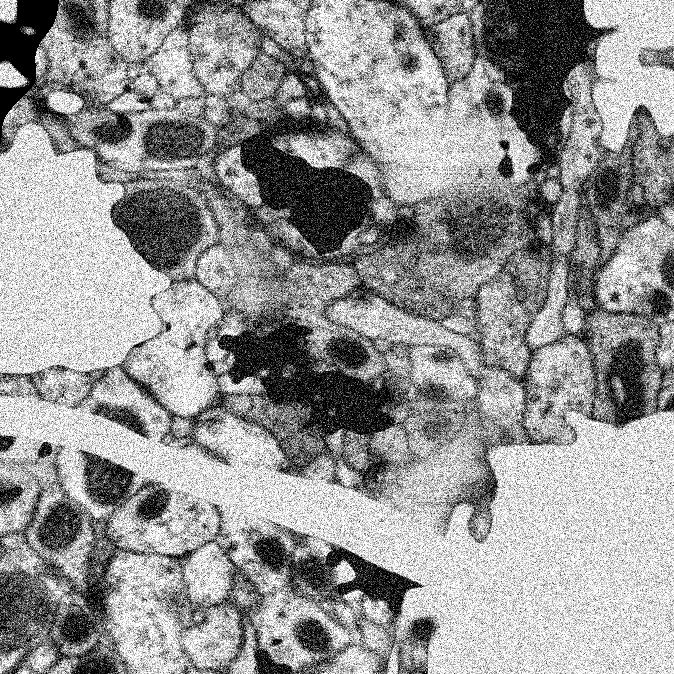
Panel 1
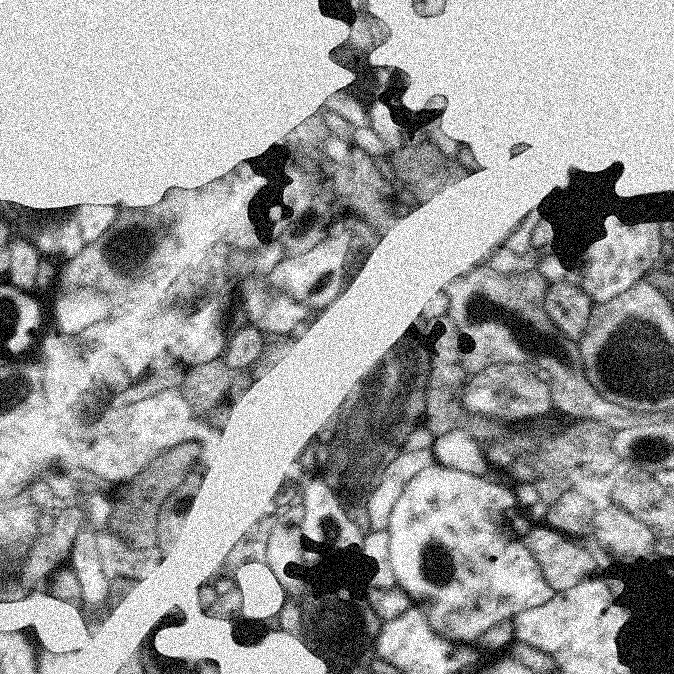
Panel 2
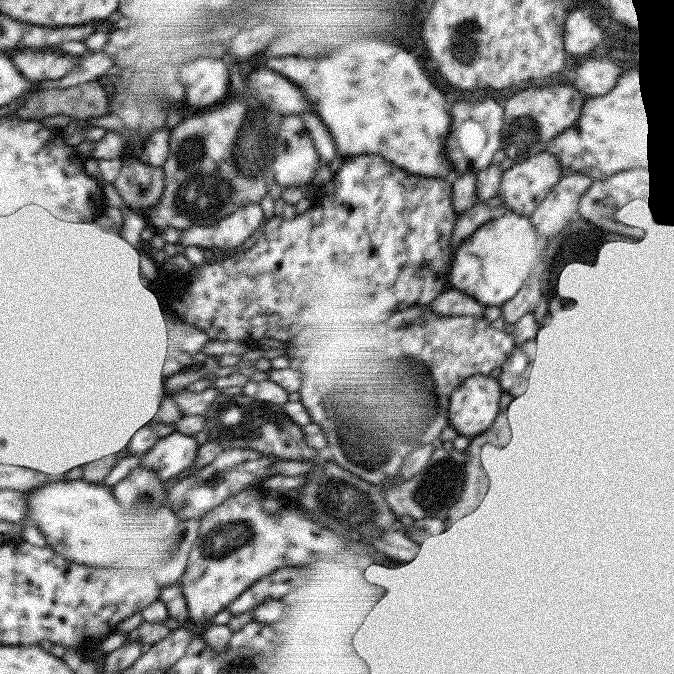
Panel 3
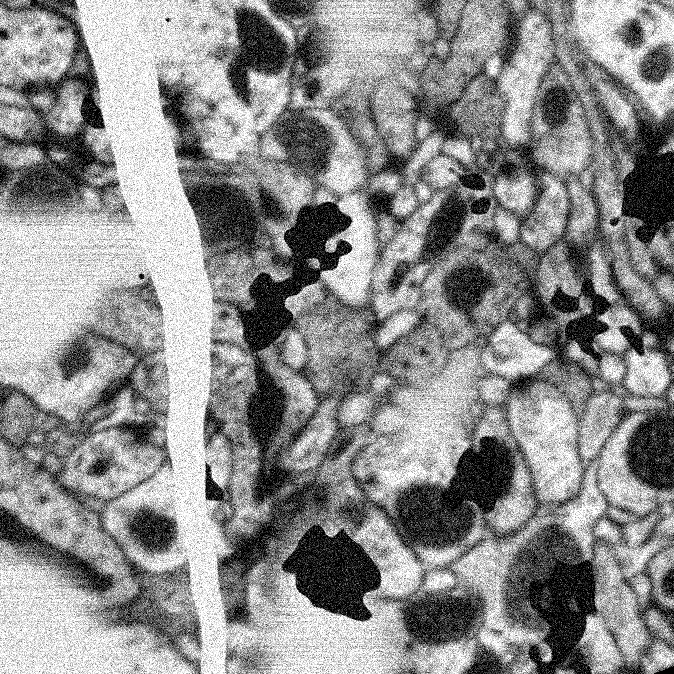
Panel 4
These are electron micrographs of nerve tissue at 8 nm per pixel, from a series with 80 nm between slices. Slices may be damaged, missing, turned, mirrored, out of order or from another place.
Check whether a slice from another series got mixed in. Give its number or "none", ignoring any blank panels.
3

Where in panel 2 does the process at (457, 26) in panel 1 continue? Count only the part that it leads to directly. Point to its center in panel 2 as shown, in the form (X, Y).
(390, 604)

